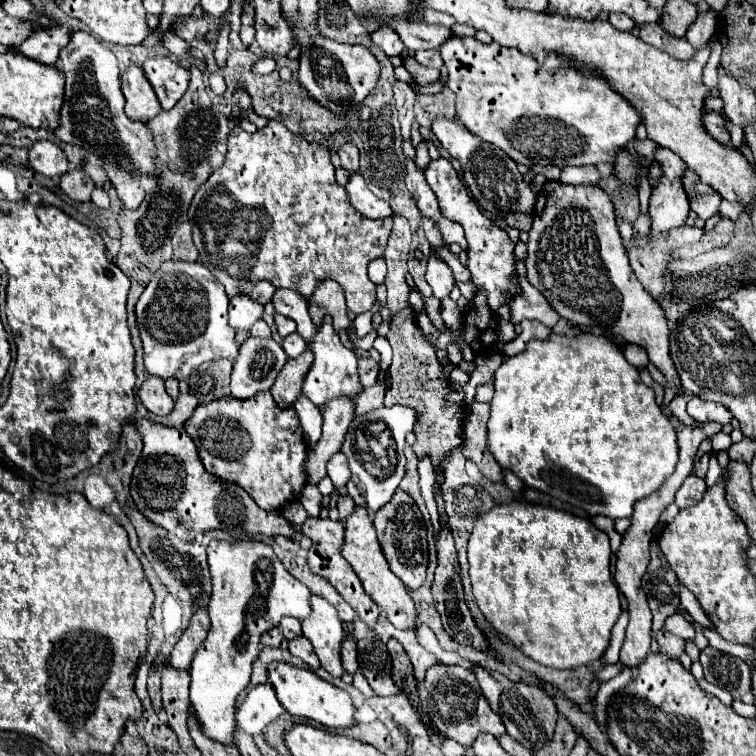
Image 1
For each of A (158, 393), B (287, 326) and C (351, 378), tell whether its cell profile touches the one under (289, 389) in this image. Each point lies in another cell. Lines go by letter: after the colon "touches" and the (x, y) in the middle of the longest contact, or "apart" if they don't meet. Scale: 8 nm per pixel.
A: apart
B: apart
C: touches (309, 368)

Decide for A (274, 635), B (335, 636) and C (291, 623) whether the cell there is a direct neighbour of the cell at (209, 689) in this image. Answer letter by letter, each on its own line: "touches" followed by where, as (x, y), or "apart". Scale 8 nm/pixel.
A: touches (267, 631)
B: touches (310, 608)
C: touches (290, 615)

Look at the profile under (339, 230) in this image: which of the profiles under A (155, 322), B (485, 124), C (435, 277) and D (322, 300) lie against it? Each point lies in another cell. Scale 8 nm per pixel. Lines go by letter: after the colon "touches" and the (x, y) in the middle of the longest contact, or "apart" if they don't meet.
A: touches (215, 277)
B: apart
C: apart
D: touches (337, 283)

